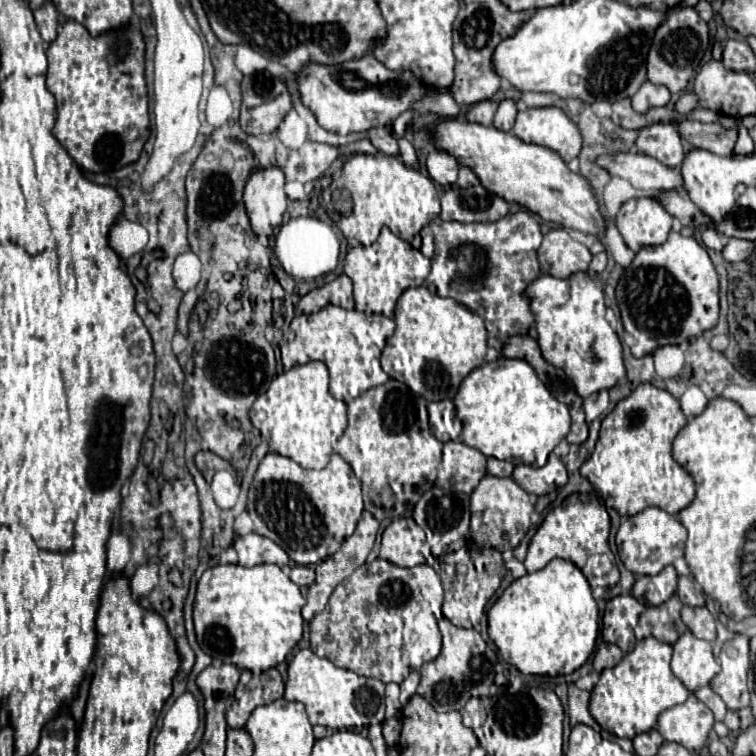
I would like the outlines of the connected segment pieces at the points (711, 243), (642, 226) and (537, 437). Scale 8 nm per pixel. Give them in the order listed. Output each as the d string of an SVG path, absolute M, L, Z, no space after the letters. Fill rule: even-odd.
M709 228L709 230L703 232L703 242L705 242L707 248L713 248L713 250L721 250L723 248L721 238L719 238L719 234L713 228Z
M653 198L627 200L615 218L625 244L633 252L639 252L645 246L663 244L671 230L671 222L673 216Z
M499 358L493 362L485 362L475 368L459 386L455 396L455 412L463 424L461 442L477 448L485 456L495 456L499 460L511 460L513 464L529 464L529 466L545 466L551 450L567 436L569 432L569 408L557 402L545 384L537 378L535 370L525 360Z

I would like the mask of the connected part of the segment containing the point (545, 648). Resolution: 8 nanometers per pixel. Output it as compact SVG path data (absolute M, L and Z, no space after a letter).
M555 558L545 568L513 580L489 608L487 618L489 618L489 638L495 642L501 658L523 674L559 676L575 672L591 656L599 634L599 608L591 594L589 582L575 564L563 558Z

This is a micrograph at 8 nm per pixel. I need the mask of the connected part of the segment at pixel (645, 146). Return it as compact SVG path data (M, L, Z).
M657 122L641 128L637 138L637 150L671 168L681 166L685 158L681 136L671 122Z

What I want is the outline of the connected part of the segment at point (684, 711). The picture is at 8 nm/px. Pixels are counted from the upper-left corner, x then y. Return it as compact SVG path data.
M691 692L683 704L659 714L657 730L667 742L683 744L687 750L701 750L713 722L713 712Z

